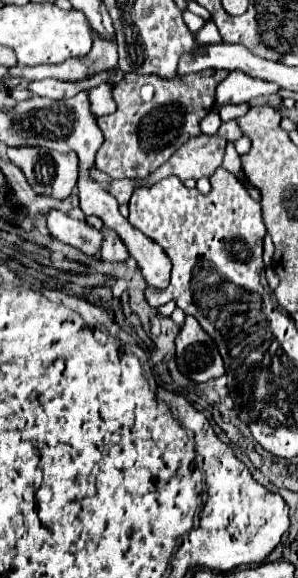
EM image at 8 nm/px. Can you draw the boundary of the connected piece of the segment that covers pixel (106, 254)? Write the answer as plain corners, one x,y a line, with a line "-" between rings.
111,229
103,231
103,243
101,243
101,259
105,261
125,261
129,257
127,247
119,239
119,235

